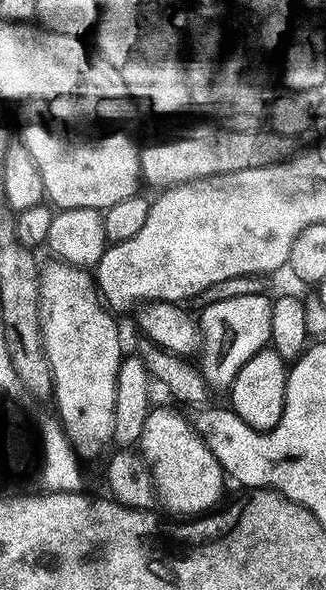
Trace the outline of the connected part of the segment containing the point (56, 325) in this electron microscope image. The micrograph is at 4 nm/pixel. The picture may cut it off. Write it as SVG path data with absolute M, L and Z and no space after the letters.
M69 263L41 266L37 274L39 331L42 347L51 367L53 381L52 399L58 408L56 417L61 422L62 430L75 452L82 459L98 457L102 448L111 444L114 436L114 412L116 411L116 387L118 372L122 366L124 350L122 337L118 334L118 325L114 322L115 314L104 304L93 276L85 268Z

